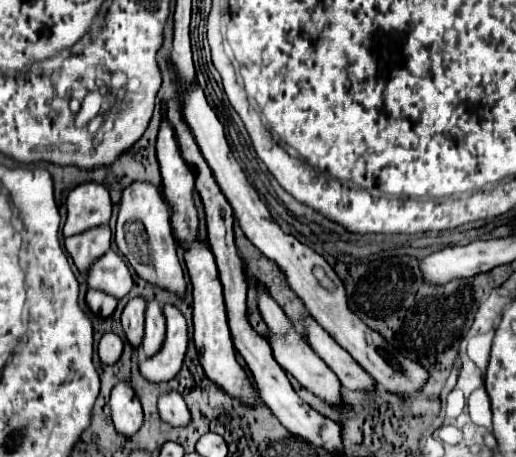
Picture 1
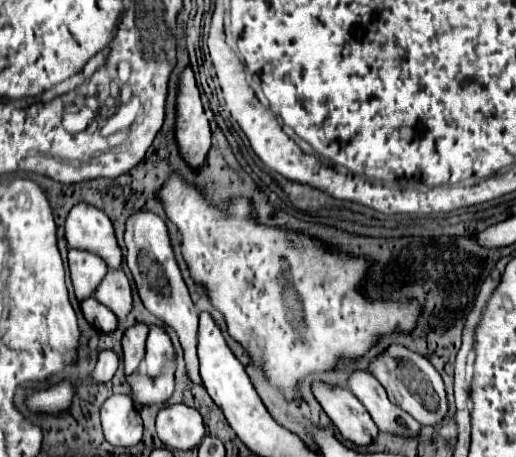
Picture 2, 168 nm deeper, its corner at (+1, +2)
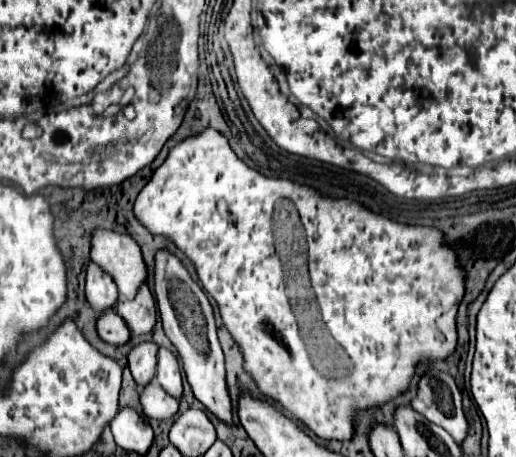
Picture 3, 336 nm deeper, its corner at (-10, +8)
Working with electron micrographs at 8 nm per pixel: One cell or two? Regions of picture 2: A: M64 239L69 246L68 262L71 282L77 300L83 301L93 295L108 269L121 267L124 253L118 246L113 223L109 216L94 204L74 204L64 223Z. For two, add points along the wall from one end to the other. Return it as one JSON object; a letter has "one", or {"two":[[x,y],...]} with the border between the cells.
{"A":{"two":[[69,247],[86,249],[89,252],[95,253],[108,268]]}}

